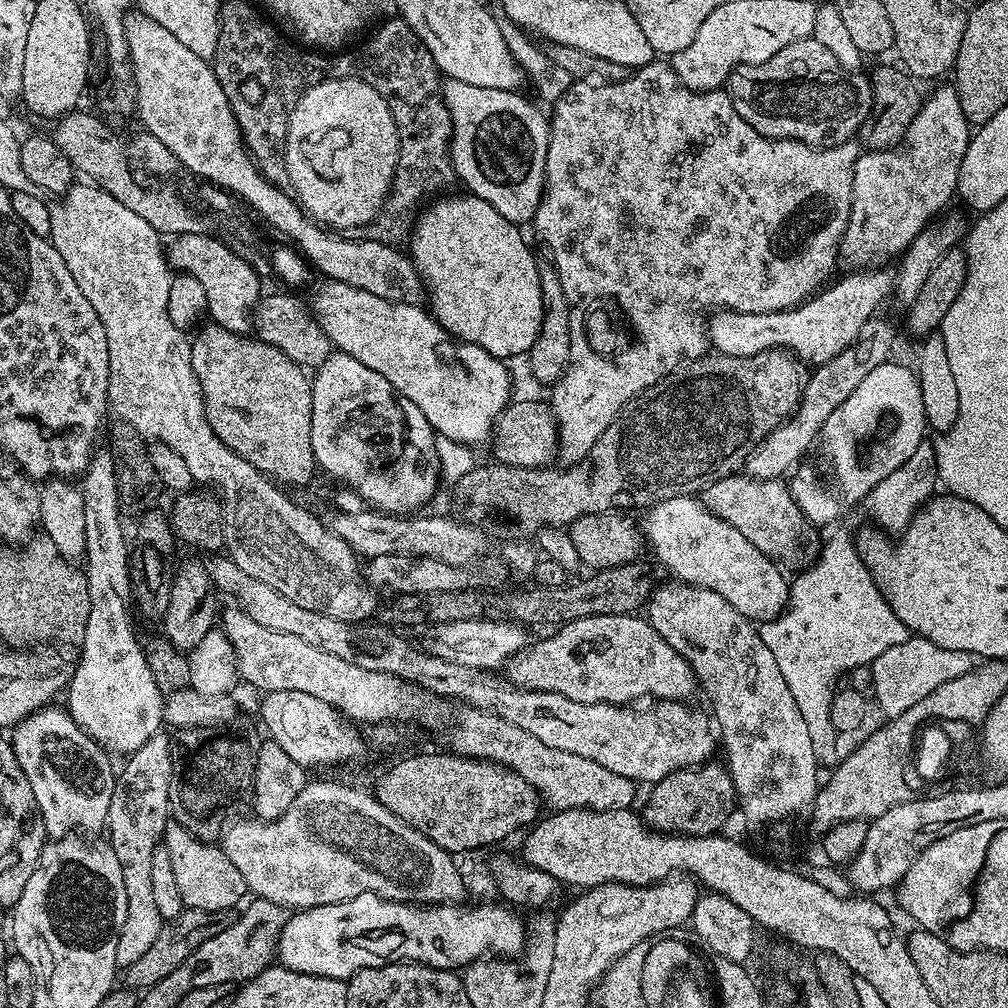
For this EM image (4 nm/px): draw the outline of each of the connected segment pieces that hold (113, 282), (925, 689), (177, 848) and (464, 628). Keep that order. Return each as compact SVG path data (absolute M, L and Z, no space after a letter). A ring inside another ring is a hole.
M91 182L73 183L59 202L61 204L51 205L50 239L58 254L62 254L66 270L74 274L78 290L82 290L86 302L94 306L94 314L98 314L102 330L106 330L106 346L110 354L108 402L111 411L134 426L145 441L165 444L174 450L174 454L182 454L182 462L190 466L190 474L197 485L213 484L217 493L224 492L224 496L219 497L222 544L228 559L246 570L250 578L258 578L258 582L274 586L278 594L286 594L290 602L306 606L306 610L326 614L335 620L367 621L367 616L377 611L377 593L366 583L361 561L352 547L338 538L327 523L322 524L318 517L311 516L305 505L296 503L291 495L287 496L283 487L277 486L264 473L250 466L250 462L234 454L234 450L230 450L230 446L223 444L214 434L206 418L200 383L192 369L189 337L184 330L174 326L167 312L174 272L168 263L165 245L160 245L161 233L156 232L154 226L150 226L150 222L145 222L139 214L134 214L134 210L122 206L122 202L118 202L118 198L111 196L105 188Z
M916 636L880 654L871 663L870 671L876 700L886 714L884 716L893 719L913 711L919 703L925 703L936 689L950 683L954 678L964 677L971 666L972 658L968 653L946 650Z
M169 819L164 828L162 847L170 854L170 867L174 870L174 879L178 885L178 894L182 896L185 909L197 908L202 914L228 912L246 896L248 887L238 874L234 862L226 858L223 847L207 844L197 833L183 828L177 820Z
M481 619L476 621L456 621L445 624L432 624L427 629L428 637L422 641L425 652L438 658L446 658L446 662L458 662L458 666L471 668L503 669L512 657L526 648L524 642L525 629L507 620Z

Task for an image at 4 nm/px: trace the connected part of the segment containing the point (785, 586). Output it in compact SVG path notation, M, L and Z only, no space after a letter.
M671 496L661 504L647 509L643 516L642 536L647 547L648 544L652 547L652 552L660 559L661 566L666 571L673 572L677 581L697 588L709 588L714 590L714 594L722 594L722 598L726 598L726 602L730 602L730 606L734 606L738 614L753 622L773 621L788 608L790 584L787 579L784 581L776 569L779 567L769 557L763 556L754 545L746 542L746 538L742 538L742 534L738 534L734 526L730 526L725 520L719 520L696 498Z

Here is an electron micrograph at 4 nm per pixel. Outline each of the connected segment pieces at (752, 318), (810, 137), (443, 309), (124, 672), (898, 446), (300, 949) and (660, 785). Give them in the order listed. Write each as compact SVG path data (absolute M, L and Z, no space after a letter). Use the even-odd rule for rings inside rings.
M856 270L848 275L852 276L844 276L840 281L837 279L829 283L803 304L786 311L770 311L762 314L734 312L728 309L715 311L708 320L711 347L719 355L728 357L752 357L762 352L787 350L807 365L819 366L826 363L857 340L865 325L879 313L877 310L882 302L893 295L893 277L887 276L884 270Z
M815 38L795 40L790 46L778 50L778 54L774 54L774 58L759 59L752 64L752 72L756 72L752 76L758 76L758 78L774 78L774 70L788 70L788 76L818 74L814 98L810 104L810 116L794 116L794 122L792 122L792 116L788 116L786 124L784 124L784 118L774 118L770 128L760 128L758 134L768 137L769 140L797 140L803 144L809 144L811 148L833 148L853 139L857 135L855 132L860 127L861 131L869 123L872 114L871 79L860 72L847 72L842 66L842 62L838 62L838 58L834 58L834 54L830 54L830 50L826 50L826 46L822 46L822 42L818 42Z
M471 194L452 195L433 199L412 225L410 259L426 289L430 311L450 335L486 350L494 358L508 362L511 356L523 357L534 346L542 326L541 265L536 264L535 254L528 249L520 233L523 231L502 218L490 202Z
M100 450L93 455L92 461L88 464L87 472L83 473L82 491L84 494L84 513L86 514L86 546L84 547L83 559L88 560L88 568L83 569L84 576L88 579L88 593L90 594L90 614L84 623L84 630L82 633L82 641L84 645L80 648L80 661L76 664L76 669L73 667L70 672L70 679L66 685L66 693L68 692L68 704L66 703L66 711L74 718L74 722L84 733L91 739L95 740L97 744L108 754L114 752L124 752L123 754L131 754L137 752L142 745L144 745L149 738L156 732L161 731L164 721L164 705L165 697L160 695L158 686L155 685L154 675L151 673L150 666L147 664L145 656L145 649L140 648L140 644L136 641L136 632L132 629L132 616L130 605L133 603L132 599L132 577L134 575L133 569L128 569L128 548L124 545L124 524L122 513L120 511L120 503L118 502L118 482L116 481L116 471L114 470L114 462L112 461L112 453L108 450Z
M889 360L878 366L865 377L865 381L834 413L830 414L819 434L820 447L830 460L836 490L846 506L859 505L863 499L880 485L890 473L902 468L916 450L926 440L928 427L925 418L924 401L917 373L910 367L900 366ZM885 416L896 418L894 428L884 440L884 444L872 449L866 466L854 468L854 444L870 437L880 426Z
M363 892L346 902L296 910L284 921L276 947L278 964L298 974L347 982L356 972L387 964L415 962L456 970L489 954L519 957L525 947L525 921L520 921L511 907L496 904L481 908L398 904Z
M709 762L700 767L675 772L651 785L648 801L644 804L642 819L654 832L715 836L738 808L736 787L727 767Z

